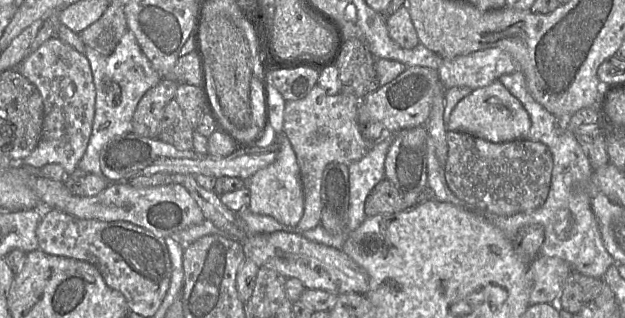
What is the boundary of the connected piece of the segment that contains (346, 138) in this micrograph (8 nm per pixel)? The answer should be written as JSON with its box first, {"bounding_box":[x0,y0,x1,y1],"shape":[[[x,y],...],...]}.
{"bounding_box":[283,84,373,234],"shape":[[[316,84],[303,99],[286,102],[283,132],[297,156],[304,195],[304,213],[294,232],[303,234],[321,224],[321,184],[324,169],[330,163],[350,166],[362,159],[373,147],[360,132],[360,100],[343,92],[330,96]]]}

